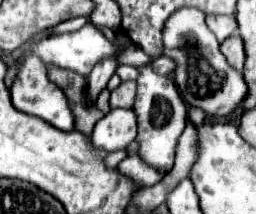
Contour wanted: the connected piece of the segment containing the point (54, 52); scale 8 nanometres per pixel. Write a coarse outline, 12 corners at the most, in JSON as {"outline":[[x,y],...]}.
{"outline":[[96,26],[48,34],[26,54],[46,66],[88,76],[116,56]]}

